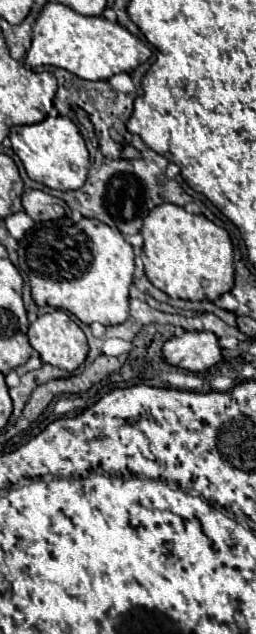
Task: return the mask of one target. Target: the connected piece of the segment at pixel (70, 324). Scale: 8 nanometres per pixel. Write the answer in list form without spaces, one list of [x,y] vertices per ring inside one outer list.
[[[64,310],[38,316],[38,320],[30,324],[28,340],[42,362],[66,372],[74,372],[82,366],[88,354],[84,332]]]

